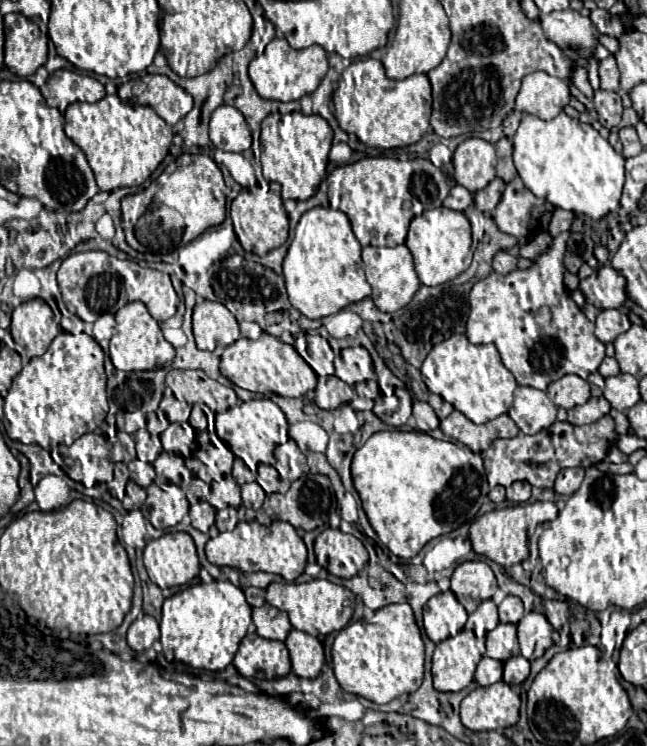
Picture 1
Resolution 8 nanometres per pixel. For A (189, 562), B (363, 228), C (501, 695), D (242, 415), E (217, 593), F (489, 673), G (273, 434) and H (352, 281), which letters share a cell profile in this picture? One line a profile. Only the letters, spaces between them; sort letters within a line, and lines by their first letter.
A
B
C
D G
E
F
H

